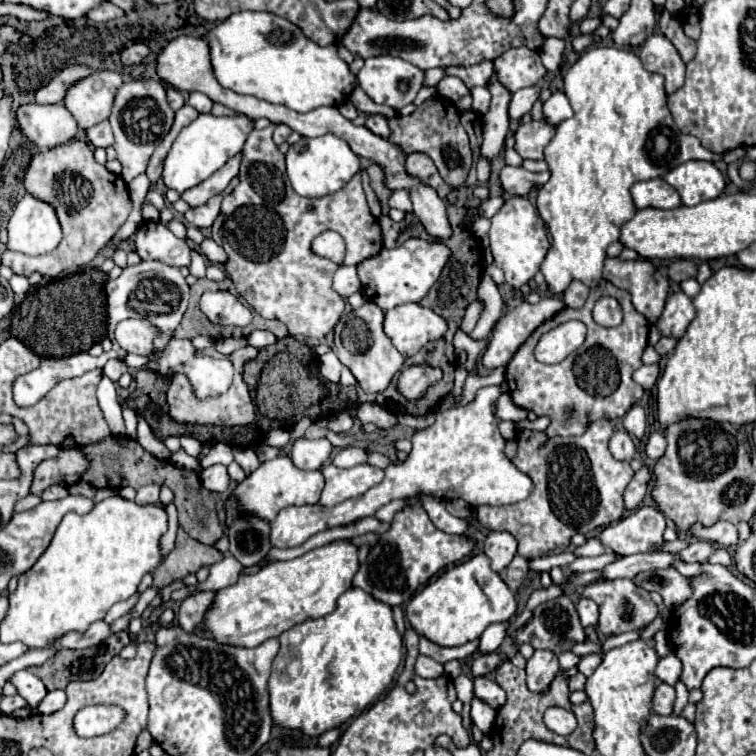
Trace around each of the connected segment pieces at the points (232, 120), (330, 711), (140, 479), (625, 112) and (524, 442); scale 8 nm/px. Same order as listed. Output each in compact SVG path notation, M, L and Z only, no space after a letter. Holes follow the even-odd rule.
M200 114L192 124L188 124L178 134L178 138L170 148L170 154L166 156L164 172L162 172L162 180L166 188L172 188L178 194L182 194L198 186L206 178L210 178L218 168L222 168L222 164L226 164L228 158L232 158L244 148L244 142L252 130L254 130L252 120L242 114L222 116L222 118L216 118L212 114Z
M350 588L338 608L324 618L308 618L290 630L282 632L280 652L272 664L270 676L270 710L276 724L292 730L302 730L308 736L320 736L330 728L344 724L354 714L370 706L392 682L394 672L402 660L402 636L392 618L392 608L362 588ZM338 668L338 676L328 676Z
M106 436L100 442L80 446L80 450L90 464L88 470L82 474L84 482L92 484L94 488L116 488L116 490L124 488L124 486L132 486L132 488L138 490L148 482L166 484L174 492L174 504L178 508L180 526L194 540L198 540L202 544L214 544L216 540L222 538L224 530L222 530L222 526L218 522L218 516L216 516L214 496L206 488L202 488L200 478L194 470L178 468L168 460L156 460L136 440L126 438L126 436Z
M600 46L582 52L564 76L564 94L572 104L574 116L558 124L556 136L544 150L552 176L538 192L538 212L552 234L552 246L540 272L552 294L562 294L572 280L580 280L590 288L602 280L606 248L620 238L620 226L636 214L636 206L630 198L632 184L664 176L670 168L688 160L712 162L722 158L702 148L698 138L682 136L666 106L664 78L648 72L634 52L616 46Z
M608 420L590 424L582 436L558 436L546 442L544 436L536 442L532 430L522 430L516 438L518 456L512 462L532 478L534 492L526 500L510 506L476 508L478 522L488 530L510 532L518 540L518 554L530 560L566 550L576 532L590 534L596 528L620 520L626 510L624 490L634 470L628 462L618 462L610 456L608 440L612 434L614 428Z

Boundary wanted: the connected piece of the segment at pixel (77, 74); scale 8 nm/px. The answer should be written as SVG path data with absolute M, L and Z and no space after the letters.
M64 68L62 72L58 72L46 86L36 90L36 102L38 104L56 104L62 102L62 96L66 94L66 88L74 82L80 80L82 76L88 76L90 70L88 68Z

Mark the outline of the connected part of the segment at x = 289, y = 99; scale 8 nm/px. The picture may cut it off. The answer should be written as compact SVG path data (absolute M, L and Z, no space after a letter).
M236 12L212 30L208 30L204 40L210 46L210 62L214 68L214 76L224 88L234 90L238 94L250 94L272 104L286 104L296 112L308 112L318 106L340 106L348 100L350 92L356 86L356 76L350 74L348 64L338 56L336 44L322 48L306 36L302 36L300 28L290 24L286 18L270 12Z

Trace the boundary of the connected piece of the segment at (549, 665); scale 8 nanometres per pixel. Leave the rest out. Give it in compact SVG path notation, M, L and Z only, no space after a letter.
M536 650L534 656L526 664L526 674L528 674L528 688L532 692L540 692L546 688L554 676L560 672L558 656L550 650Z

